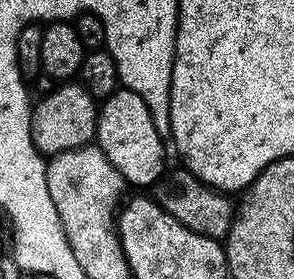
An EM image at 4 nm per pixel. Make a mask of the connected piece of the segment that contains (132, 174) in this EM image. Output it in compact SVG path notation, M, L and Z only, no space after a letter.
M121 88L100 106L96 142L104 153L101 155L110 164L114 164L129 187L155 187L166 173L164 167L166 139L158 132L154 124L154 116L150 116L150 108L146 108L146 100L142 100L142 96L134 92Z

